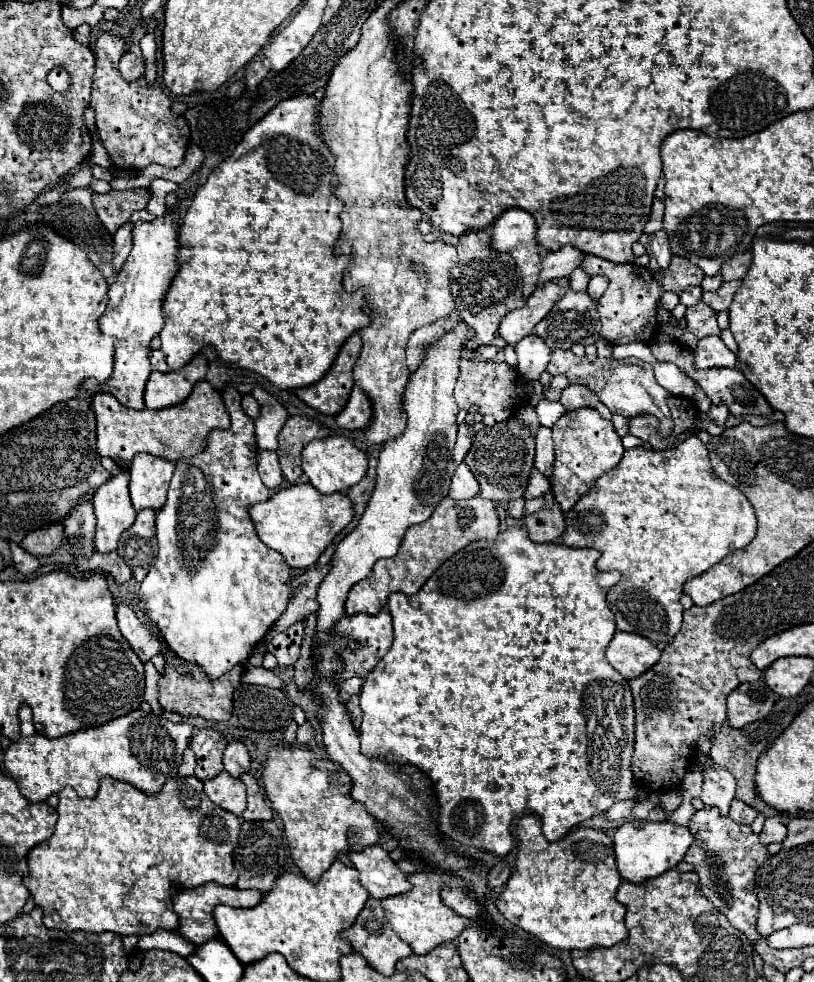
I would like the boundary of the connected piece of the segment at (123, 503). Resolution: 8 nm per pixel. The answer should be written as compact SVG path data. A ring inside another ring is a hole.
M128 469L110 477L94 493L94 513L96 513L96 535L94 545L100 553L114 551L118 547L120 535L134 523L136 511L128 495Z

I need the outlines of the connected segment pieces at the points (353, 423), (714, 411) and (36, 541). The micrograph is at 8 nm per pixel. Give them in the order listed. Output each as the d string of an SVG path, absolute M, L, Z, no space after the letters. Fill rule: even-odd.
M354 385L350 401L334 419L340 429L364 429L370 417L372 417L370 399L364 395L364 391L358 385Z
M722 401L722 403L718 403L718 405L712 405L710 411L708 411L708 415L710 415L710 419L712 419L716 425L724 425L726 419L728 419L728 415L730 415L730 411L728 411L728 405Z
M56 521L52 525L46 525L44 529L34 529L32 533L28 533L22 541L22 547L28 553L40 557L54 553L62 545L62 539L64 539L64 527L60 521Z

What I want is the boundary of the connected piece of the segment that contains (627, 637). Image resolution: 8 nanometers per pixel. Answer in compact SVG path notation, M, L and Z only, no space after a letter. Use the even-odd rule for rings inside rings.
M616 631L606 649L608 663L626 679L642 675L660 659L660 649L648 639L624 631Z

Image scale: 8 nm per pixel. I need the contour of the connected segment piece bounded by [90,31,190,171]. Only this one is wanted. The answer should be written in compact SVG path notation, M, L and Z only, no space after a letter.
M98 31L90 47L96 57L90 107L96 113L98 135L114 167L126 171L142 171L150 163L178 167L184 161L186 145L190 139L186 117L170 109L172 99L164 93L160 83L148 85L144 77L136 81L122 79L118 71L118 61L126 53L126 41L122 37L108 31Z

